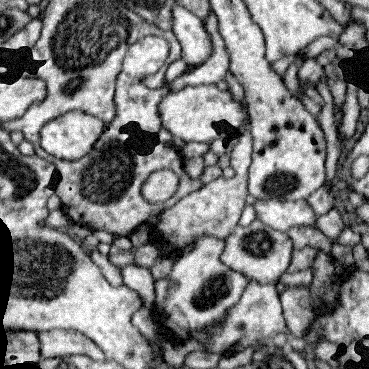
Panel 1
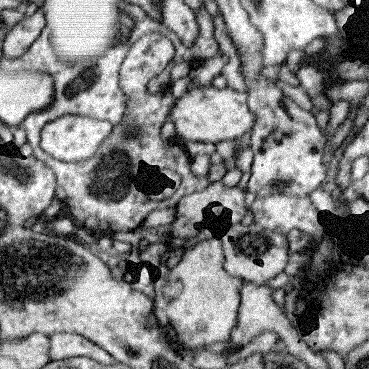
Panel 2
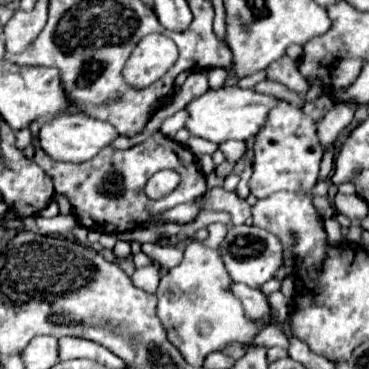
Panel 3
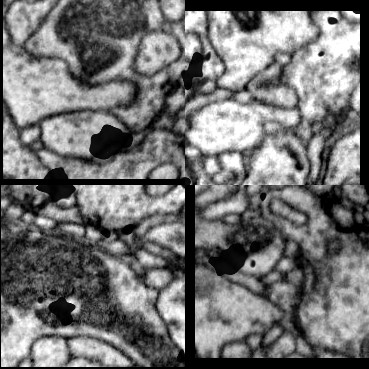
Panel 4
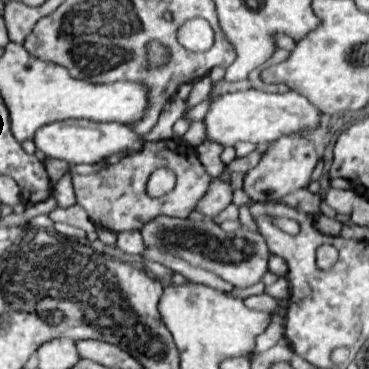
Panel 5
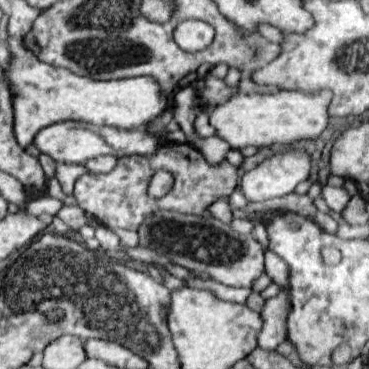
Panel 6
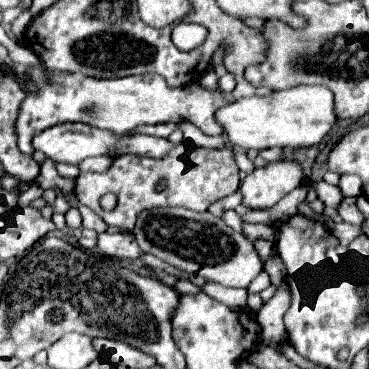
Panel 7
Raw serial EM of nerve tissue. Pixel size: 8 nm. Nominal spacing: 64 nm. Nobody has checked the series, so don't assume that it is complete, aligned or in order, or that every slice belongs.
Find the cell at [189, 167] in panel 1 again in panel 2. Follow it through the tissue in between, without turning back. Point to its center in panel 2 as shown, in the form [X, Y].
[200, 165]

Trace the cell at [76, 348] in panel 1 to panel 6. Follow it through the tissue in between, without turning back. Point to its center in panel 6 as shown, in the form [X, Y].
[116, 356]

